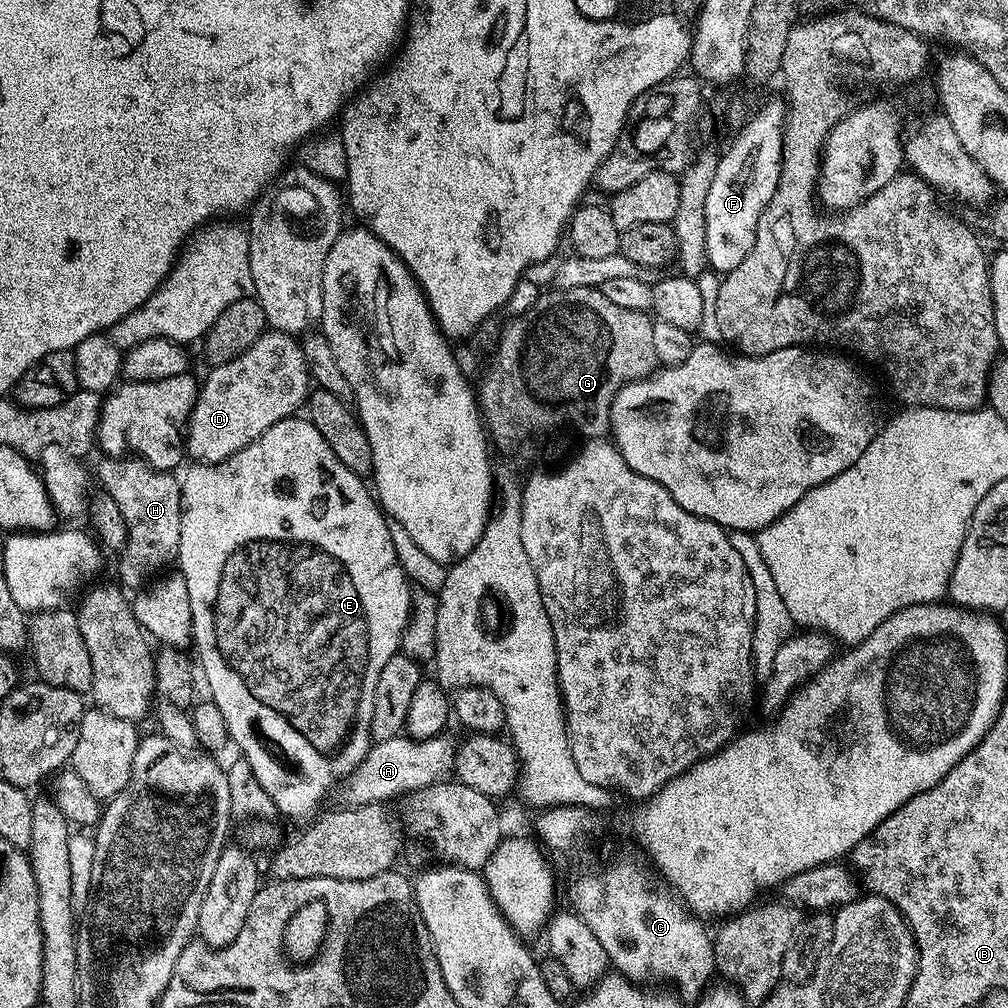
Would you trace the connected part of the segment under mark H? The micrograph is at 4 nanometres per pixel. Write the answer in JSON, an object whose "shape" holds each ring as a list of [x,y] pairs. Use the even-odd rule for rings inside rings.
{"shape":[[[105,457],[98,466],[101,484],[127,524],[127,545],[120,553],[119,583],[138,590],[154,575],[171,567],[180,554],[181,492],[173,473],[158,471],[138,458]],[[172,563],[172,565],[170,565]],[[128,587],[128,588],[127,588]]]}

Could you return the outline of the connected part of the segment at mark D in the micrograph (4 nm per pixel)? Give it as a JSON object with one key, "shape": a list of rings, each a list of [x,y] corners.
{"shape":[[[265,330],[238,358],[225,364],[217,364],[198,388],[196,404],[186,425],[186,452],[193,461],[202,464],[217,464],[257,440],[263,432],[270,430],[274,422],[297,415],[305,407],[310,391],[310,375],[304,360],[301,341],[285,332]]]}

